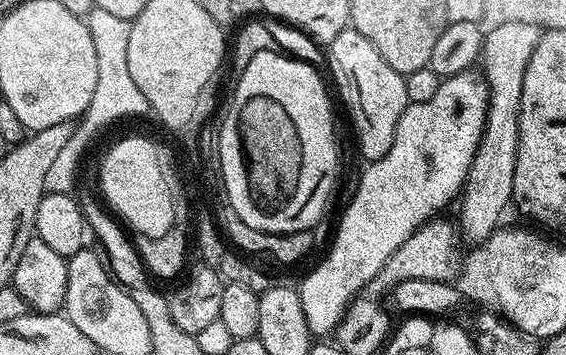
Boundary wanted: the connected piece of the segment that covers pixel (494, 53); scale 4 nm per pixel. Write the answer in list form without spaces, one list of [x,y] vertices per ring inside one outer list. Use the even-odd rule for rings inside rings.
[[[505,23],[494,31],[483,34],[482,76],[488,83],[488,114],[484,124],[484,134],[478,143],[478,151],[474,155],[474,163],[470,163],[468,177],[464,180],[462,196],[459,198],[460,221],[458,229],[468,241],[484,243],[501,224],[500,212],[512,205],[514,191],[514,167],[518,159],[518,123],[520,122],[520,100],[522,99],[522,79],[526,75],[526,67],[530,63],[530,55],[534,55],[534,47],[538,47],[542,29],[534,23]]]

